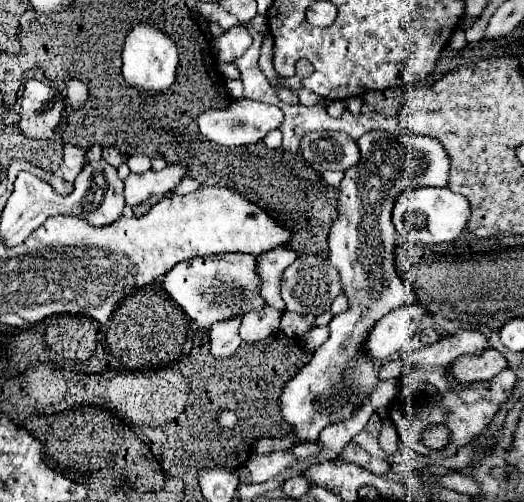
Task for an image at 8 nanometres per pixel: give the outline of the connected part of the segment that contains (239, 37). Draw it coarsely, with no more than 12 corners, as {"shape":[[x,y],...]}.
{"shape":[[244,26],[224,32],[214,52],[220,62],[234,62],[250,48]]}

